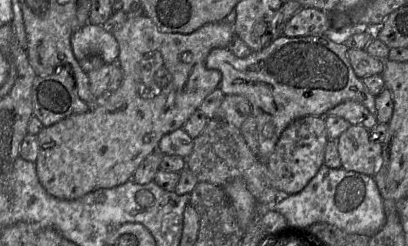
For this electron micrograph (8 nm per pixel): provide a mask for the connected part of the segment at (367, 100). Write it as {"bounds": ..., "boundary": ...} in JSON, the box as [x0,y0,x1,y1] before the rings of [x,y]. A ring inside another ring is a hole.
{"bounds":[205,35,376,161],"boundary":[[[280,35],[260,51],[253,51],[245,58],[236,57],[227,47],[214,48],[205,60],[208,69],[221,72],[219,89],[225,95],[245,97],[251,105],[251,115],[257,121],[259,135],[258,158],[266,161],[286,127],[296,119],[305,116],[326,117],[326,112],[345,101],[356,101],[376,115],[375,96],[357,77],[347,57],[345,43],[336,43],[326,35],[287,37]]]}

